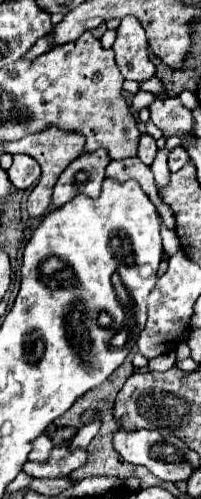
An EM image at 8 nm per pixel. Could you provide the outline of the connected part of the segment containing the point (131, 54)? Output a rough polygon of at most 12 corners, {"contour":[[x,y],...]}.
{"contour":[[138,18],[116,30],[116,64],[126,80],[144,82],[156,70]]}

